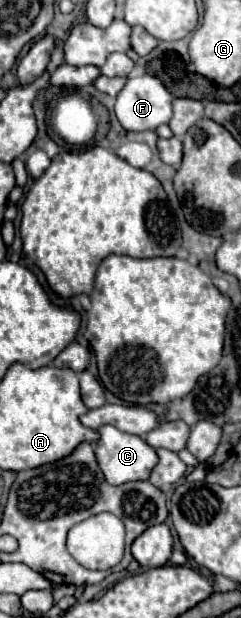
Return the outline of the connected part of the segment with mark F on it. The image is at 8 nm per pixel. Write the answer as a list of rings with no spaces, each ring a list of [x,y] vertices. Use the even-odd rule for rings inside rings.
[[[154,75],[130,77],[116,99],[116,117],[126,131],[154,131],[172,117],[172,95]]]

